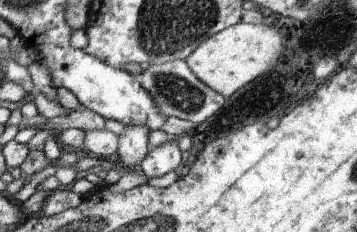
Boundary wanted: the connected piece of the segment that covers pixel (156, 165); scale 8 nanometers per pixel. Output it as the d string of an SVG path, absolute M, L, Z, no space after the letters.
M170 138L170 142L165 143L150 152L144 161L140 164L139 169L147 176L163 176L167 172L174 171L182 160L185 160L182 150L178 148L176 138Z

